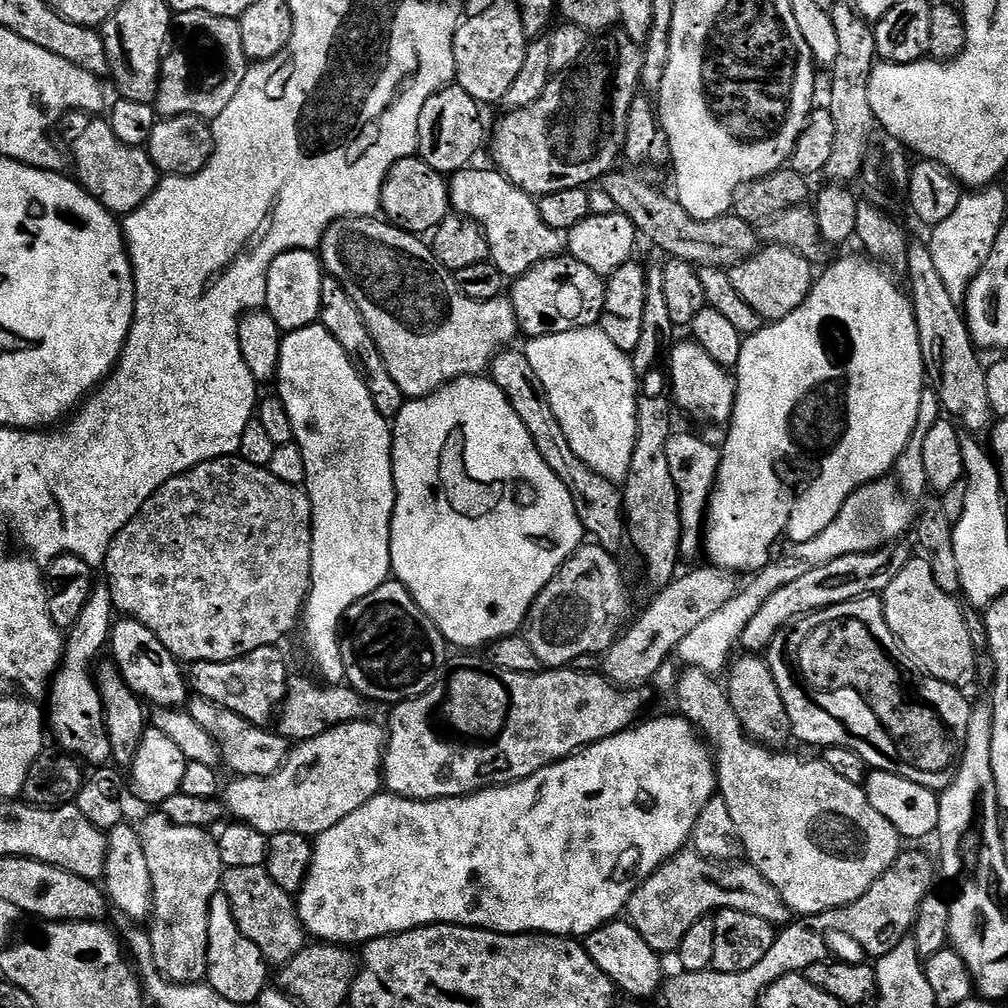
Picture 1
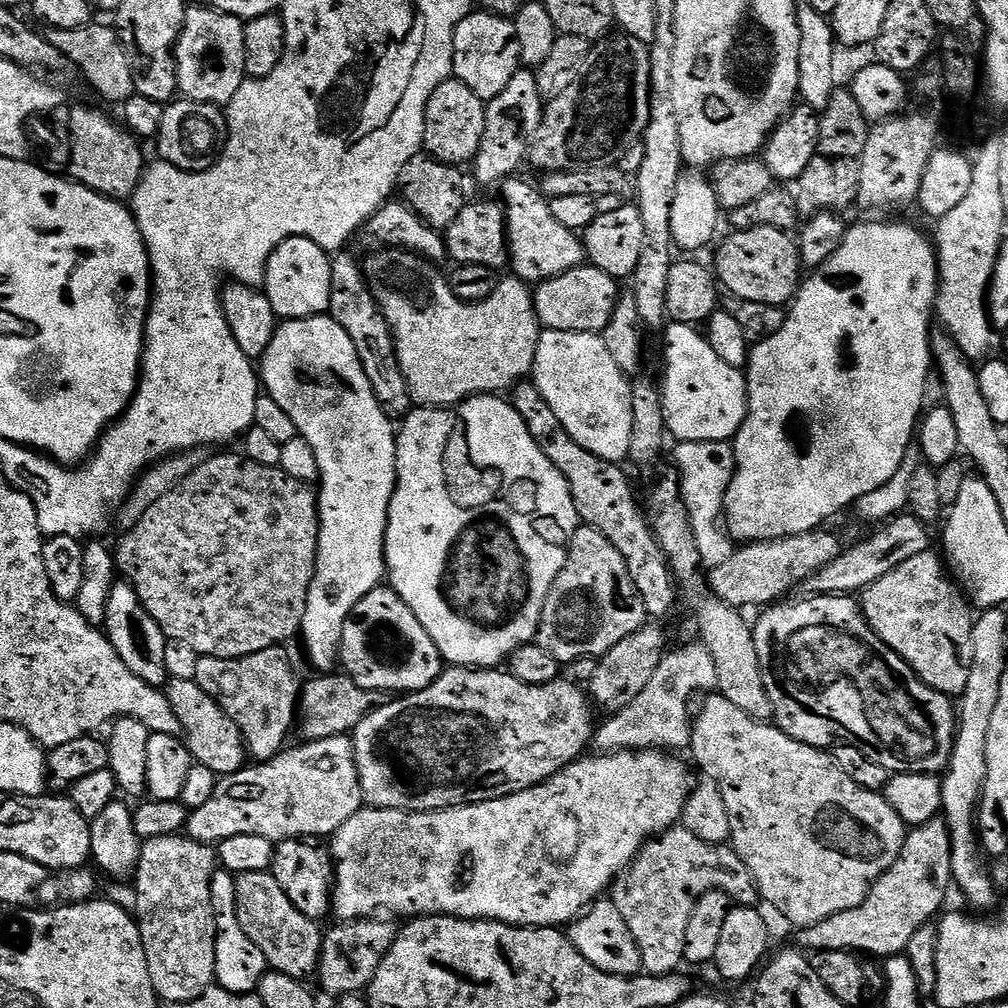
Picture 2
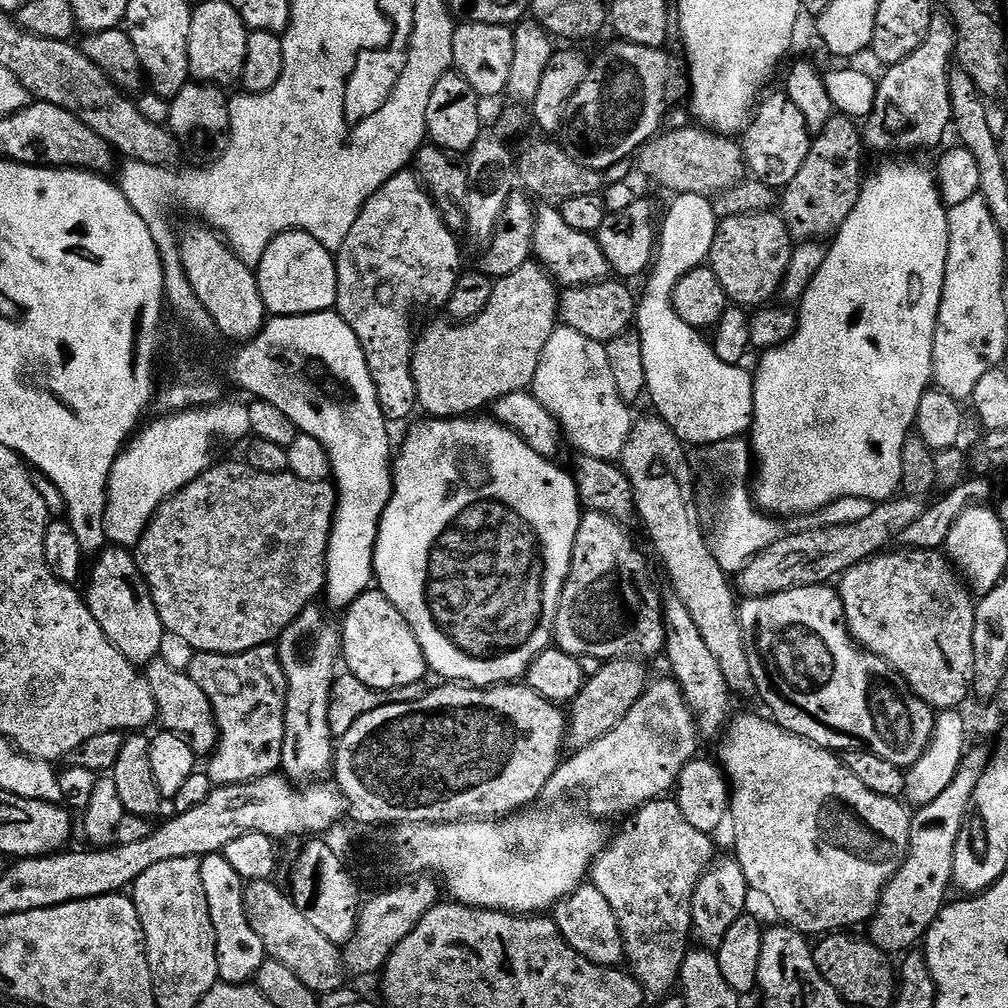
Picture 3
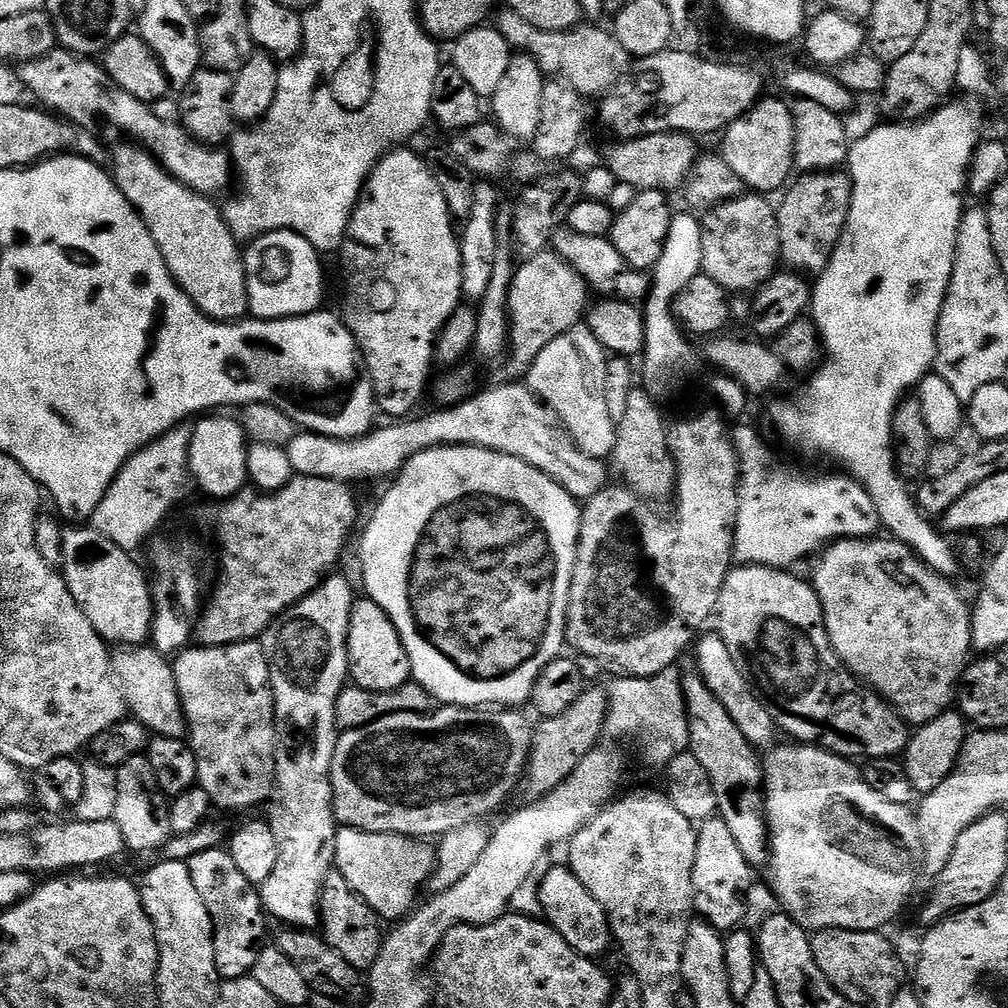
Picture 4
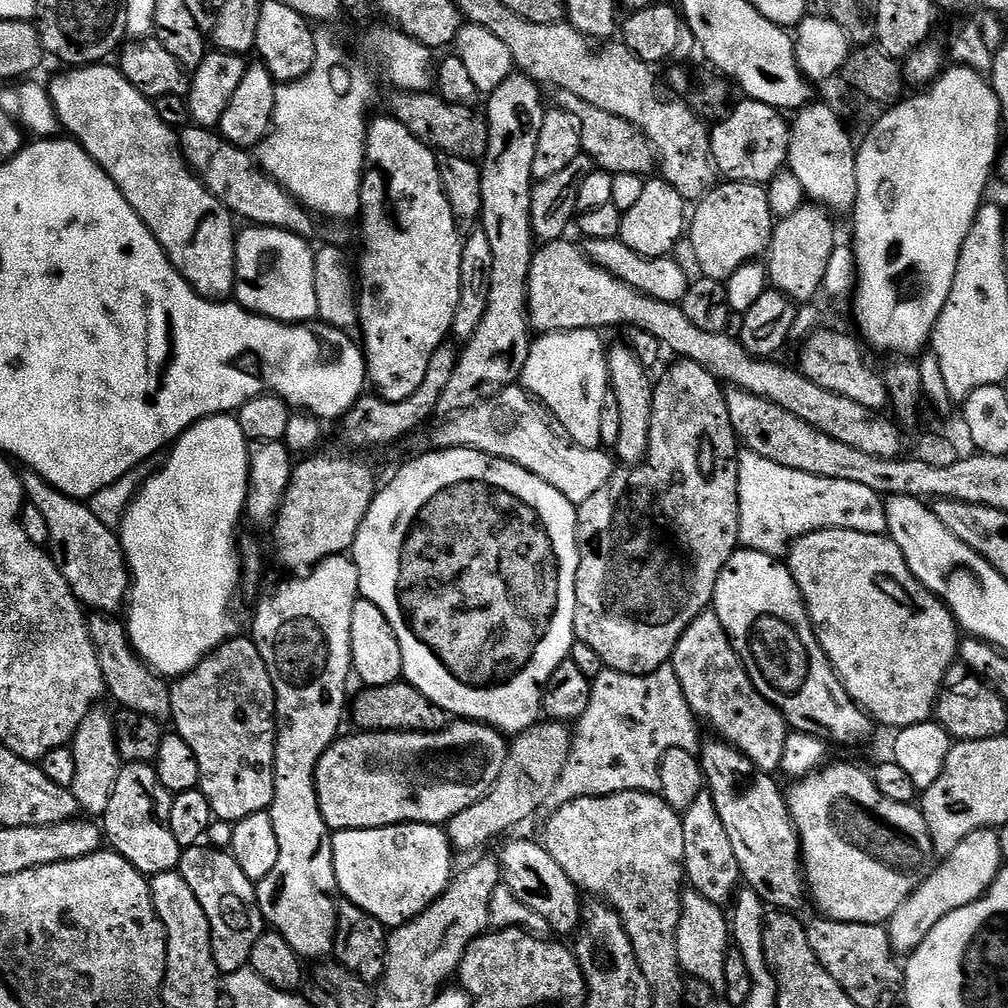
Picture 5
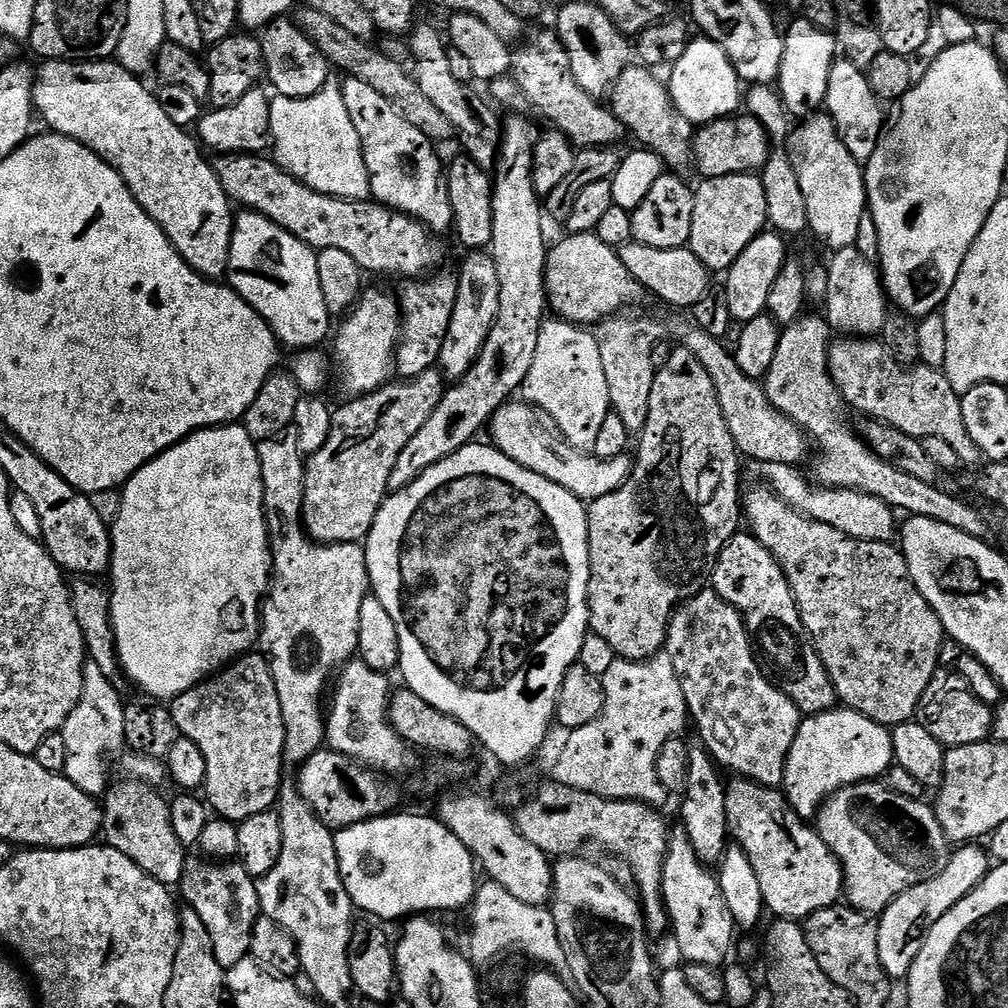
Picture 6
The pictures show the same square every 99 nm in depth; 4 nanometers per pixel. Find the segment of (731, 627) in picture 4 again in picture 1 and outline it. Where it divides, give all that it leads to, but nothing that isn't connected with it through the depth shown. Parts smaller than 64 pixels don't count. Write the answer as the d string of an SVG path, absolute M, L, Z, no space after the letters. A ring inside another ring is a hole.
M873 594L871 596L862 596L859 600L851 600L850 602L842 602L838 606L830 606L829 608L823 608L820 612L810 612L800 617L799 620L795 621L787 630L779 632L772 639L772 645L768 647L768 651L766 653L766 659L768 665L770 666L770 670L774 674L774 682L778 682L778 694L782 694L782 702L786 702L786 714L790 718L790 726L792 727L792 735L798 741L801 740L804 744L817 744L820 750L825 748L844 748L848 752L852 752L856 756L859 756L861 761L869 769L875 770L877 772L888 772L892 776L901 776L902 778L906 778L910 782L918 782L918 786L926 786L927 788L933 790L943 790L950 786L950 782L952 779L956 777L956 765L960 762L960 753L964 751L964 739L966 738L966 730L968 729L968 723L970 722L970 718L972 717L972 709L973 705L971 703L968 704L968 700L963 695L965 694L961 689L956 688L952 684L947 684L946 682L942 682L941 680L933 680L931 676L927 674L917 674L915 671L907 672L906 669L900 665L899 656L902 656L902 649L899 644L896 642L896 636L890 630L890 626L886 622L886 618L884 617L884 602L883 599L879 595Z

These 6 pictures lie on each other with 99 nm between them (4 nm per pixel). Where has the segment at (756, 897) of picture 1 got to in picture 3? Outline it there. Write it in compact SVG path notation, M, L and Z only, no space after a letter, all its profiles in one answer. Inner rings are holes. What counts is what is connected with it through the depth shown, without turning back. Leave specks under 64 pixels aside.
M672 798L643 804L621 824L624 825L621 826L620 833L617 836L615 833L610 843L593 860L590 882L606 897L606 902L610 902L610 910L614 910L614 918L618 918L624 939L626 964L631 975L636 977L649 997L664 998L677 987L680 979L680 963L684 961L686 951L684 932L686 936L686 925L692 918L694 890L700 875L712 865L714 859L713 837L702 830L694 830L694 826L686 822L682 810Z

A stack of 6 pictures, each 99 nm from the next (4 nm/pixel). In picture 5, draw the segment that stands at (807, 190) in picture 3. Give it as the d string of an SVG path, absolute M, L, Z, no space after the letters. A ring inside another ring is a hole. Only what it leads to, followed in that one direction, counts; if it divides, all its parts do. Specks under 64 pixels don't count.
M805 202L794 214L775 221L766 253L768 283L775 291L797 302L812 302L817 299L816 295L821 295L830 256L838 245L832 219L829 209L815 202Z

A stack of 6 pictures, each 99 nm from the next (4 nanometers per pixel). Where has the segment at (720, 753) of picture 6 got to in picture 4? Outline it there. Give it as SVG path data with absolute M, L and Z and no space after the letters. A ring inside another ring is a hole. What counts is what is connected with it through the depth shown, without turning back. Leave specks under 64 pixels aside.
M718 634L703 636L701 635L695 641L694 653L696 652L696 657L694 657L694 663L702 674L706 686L710 686L714 696L726 706L726 710L737 723L738 730L742 730L742 734L746 734L746 738L752 743L753 748L757 750L767 749L773 743L771 740L775 738L776 732L778 733L778 725L772 719L772 708L758 695L752 681L738 666L734 654L730 654L730 646L726 646L724 639Z

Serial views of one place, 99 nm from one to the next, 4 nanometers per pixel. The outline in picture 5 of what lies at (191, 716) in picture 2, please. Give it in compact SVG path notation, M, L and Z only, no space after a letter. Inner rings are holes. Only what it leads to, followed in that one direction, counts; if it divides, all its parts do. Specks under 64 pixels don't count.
M93 611L87 617L88 633L98 654L98 666L102 666L107 695L112 695L120 703L121 709L129 708L138 714L150 714L150 718L155 720L167 721L172 715L172 689L165 677L153 672L136 655L130 647L127 627L116 619L115 615L98 611Z

